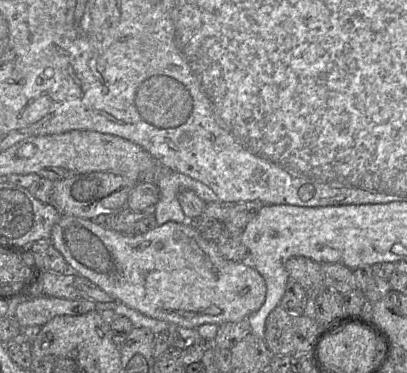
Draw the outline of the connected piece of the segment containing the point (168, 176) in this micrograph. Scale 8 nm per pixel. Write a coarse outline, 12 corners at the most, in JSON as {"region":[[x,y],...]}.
{"region":[[164,170],[158,177],[158,226],[187,223],[179,203],[182,190],[204,202],[218,202],[205,184],[185,174]]}

